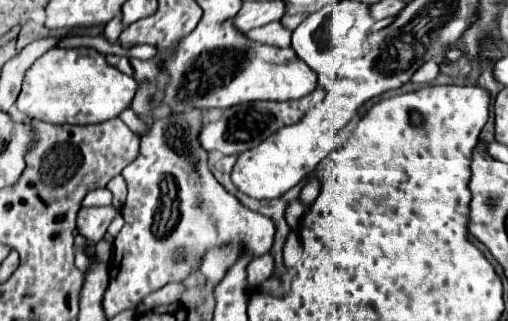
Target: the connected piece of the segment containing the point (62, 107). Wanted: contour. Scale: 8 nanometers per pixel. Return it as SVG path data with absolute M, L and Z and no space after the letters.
M52 48L36 60L22 82L16 108L44 122L96 124L116 118L134 98L136 80L122 74L94 48Z

